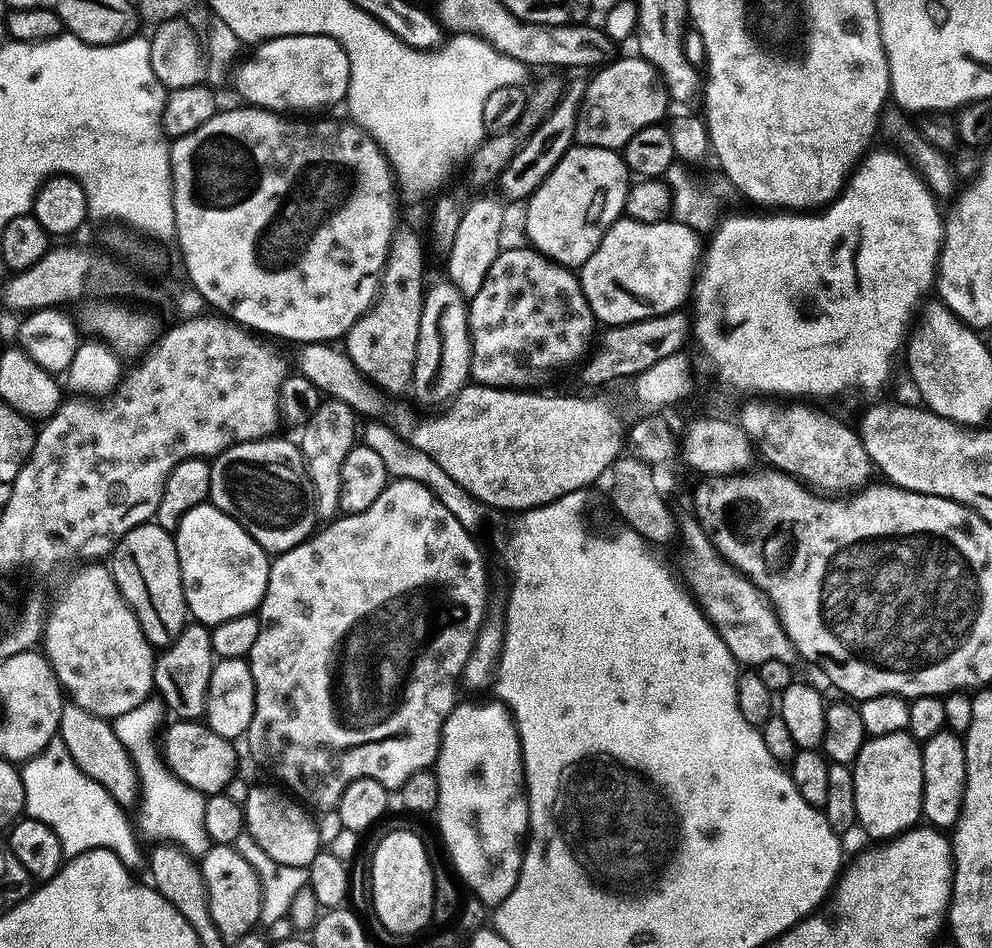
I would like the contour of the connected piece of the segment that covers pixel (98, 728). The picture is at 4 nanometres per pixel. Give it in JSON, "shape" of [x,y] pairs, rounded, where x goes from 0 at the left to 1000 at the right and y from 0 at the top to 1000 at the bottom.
{"shape":[[[66,742],[58,780],[65,784],[67,791],[71,791],[71,800],[75,800],[79,812],[95,821],[95,825],[99,825],[99,829],[103,829],[103,833],[107,833],[107,838],[111,838],[121,852],[133,854],[140,849],[141,818],[127,787],[106,756],[91,753],[91,749],[83,749],[83,745],[77,742]]]}

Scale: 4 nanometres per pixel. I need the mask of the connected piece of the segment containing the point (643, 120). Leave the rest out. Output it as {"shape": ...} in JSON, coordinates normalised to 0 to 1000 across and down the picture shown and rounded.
{"shape":[[[638,57],[630,63],[610,66],[592,88],[592,95],[585,122],[582,124],[581,152],[600,156],[628,158],[631,150],[651,133],[664,131],[670,124],[675,111],[673,92],[665,75],[654,63]]]}

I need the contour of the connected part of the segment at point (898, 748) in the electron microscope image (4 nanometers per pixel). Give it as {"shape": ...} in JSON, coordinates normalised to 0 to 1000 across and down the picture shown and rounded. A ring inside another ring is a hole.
{"shape":[[[913,770],[905,774],[875,776],[857,809],[861,821],[861,850],[866,877],[871,877],[879,886],[887,886],[883,888],[894,888],[928,868],[931,855],[928,782],[922,781]]]}

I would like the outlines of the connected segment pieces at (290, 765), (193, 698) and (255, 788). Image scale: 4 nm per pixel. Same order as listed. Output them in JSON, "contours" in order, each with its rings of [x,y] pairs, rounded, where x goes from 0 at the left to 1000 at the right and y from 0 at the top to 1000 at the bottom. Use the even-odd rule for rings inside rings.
{"contours":[[[[414,504],[407,506],[392,505],[391,512],[385,517],[385,521],[381,521],[380,527],[369,538],[365,538],[361,542],[343,542],[334,551],[326,554],[324,561],[318,560],[315,564],[306,570],[300,576],[296,576],[292,580],[281,583],[271,594],[270,613],[268,614],[268,627],[264,631],[260,642],[262,651],[262,668],[260,674],[257,675],[256,681],[248,693],[252,703],[252,711],[256,711],[256,728],[258,735],[256,736],[256,757],[252,757],[252,766],[248,773],[248,782],[250,781],[250,793],[267,810],[270,814],[275,814],[279,819],[281,826],[299,845],[305,846],[311,853],[323,852],[322,854],[338,853],[345,842],[346,834],[353,829],[353,825],[357,825],[361,821],[377,821],[377,825],[385,825],[385,829],[392,833],[403,831],[405,825],[409,825],[409,821],[413,821],[413,816],[421,816],[421,812],[426,810],[434,811],[440,805],[442,795],[444,794],[444,780],[447,776],[448,763],[452,754],[460,748],[462,735],[460,729],[463,728],[464,722],[466,726],[466,714],[468,706],[472,704],[472,696],[476,692],[476,688],[480,685],[480,675],[484,672],[484,666],[490,657],[488,649],[492,646],[492,599],[488,596],[488,586],[484,583],[484,578],[480,575],[477,562],[470,556],[466,555],[466,551],[462,551],[462,546],[458,546],[458,542],[454,542],[454,538],[450,538],[450,534],[446,534],[446,530],[436,519],[432,517],[425,508],[417,508]]],[[[191,657],[176,678],[164,685],[155,703],[156,729],[166,748],[182,761],[201,761],[208,749],[208,736],[212,724],[212,711],[219,698],[214,687],[214,669],[207,659]]],[[[256,827],[250,831],[248,846],[244,849],[247,877],[276,909],[310,916],[325,897],[320,866],[303,847],[286,836],[283,830],[276,829]]]]}

